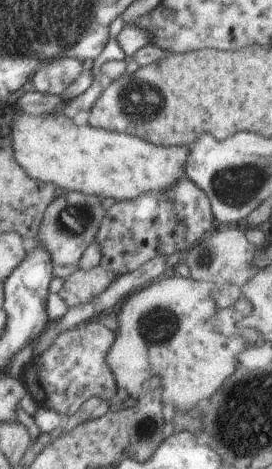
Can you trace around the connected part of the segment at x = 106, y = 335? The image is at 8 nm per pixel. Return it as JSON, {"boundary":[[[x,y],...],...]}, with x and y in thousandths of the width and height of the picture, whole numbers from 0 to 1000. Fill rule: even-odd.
{"boundary":[[[349,684],[301,689],[239,704],[147,757],[132,755],[88,787],[81,817],[147,868],[202,874],[235,896],[265,889],[331,846],[412,853],[430,821],[408,787],[390,778],[390,753],[419,731],[419,708]]]}

